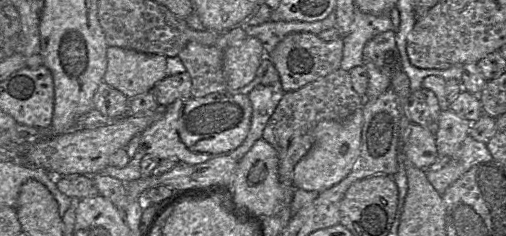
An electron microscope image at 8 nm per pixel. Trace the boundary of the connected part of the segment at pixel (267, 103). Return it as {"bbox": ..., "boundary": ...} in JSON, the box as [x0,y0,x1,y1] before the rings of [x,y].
{"bbox":[227,81,284,162],"boundary":[[[280,81],[254,87],[248,94],[252,105],[252,116],[247,137],[240,146],[227,155],[239,162],[254,143],[262,138],[264,128],[284,94]]]}

